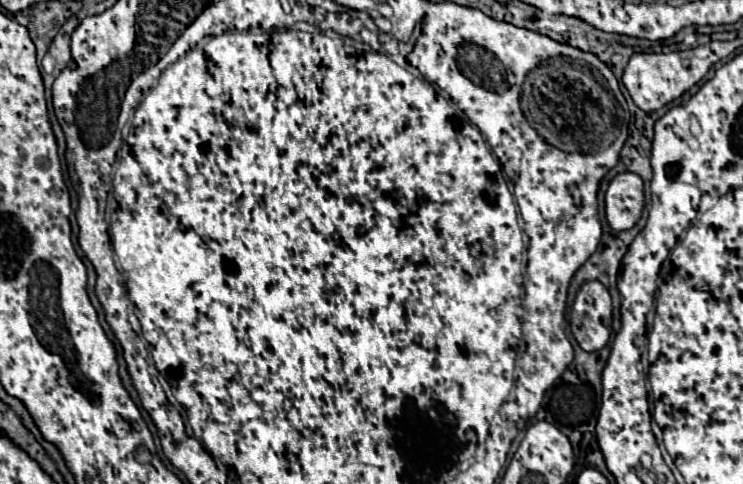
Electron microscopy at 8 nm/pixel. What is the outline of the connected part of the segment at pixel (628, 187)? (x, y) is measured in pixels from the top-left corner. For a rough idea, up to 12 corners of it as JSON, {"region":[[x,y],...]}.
{"region":[[618,173],[606,191],[606,221],[614,231],[636,225],[644,181]]}

